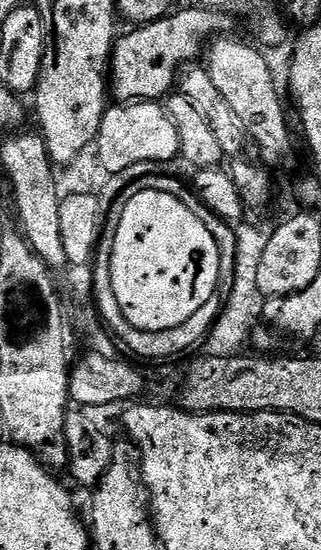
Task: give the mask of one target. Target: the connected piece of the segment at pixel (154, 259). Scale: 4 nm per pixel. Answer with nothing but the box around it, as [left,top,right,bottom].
[110,189,221,333]

